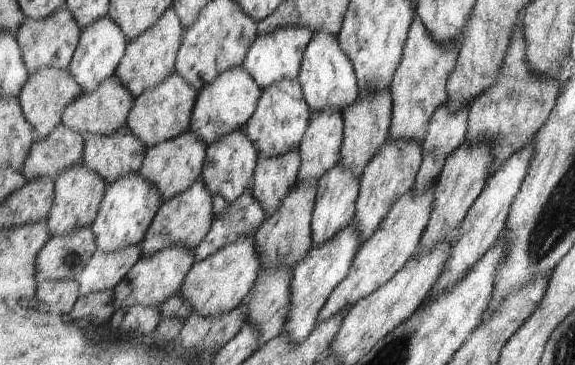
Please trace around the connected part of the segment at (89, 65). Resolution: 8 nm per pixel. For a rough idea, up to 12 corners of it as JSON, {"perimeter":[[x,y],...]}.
{"perimeter":[[113,17],[83,35],[67,73],[91,93],[117,74],[130,40]]}

